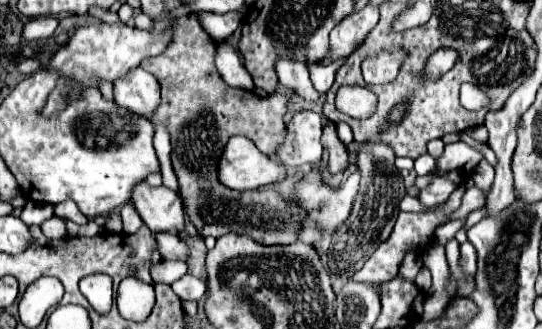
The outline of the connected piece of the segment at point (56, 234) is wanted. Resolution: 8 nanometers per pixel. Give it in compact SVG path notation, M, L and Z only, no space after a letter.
M50 217L46 219L42 225L42 233L50 239L62 239L66 235L66 227L64 227L64 219L60 217Z

